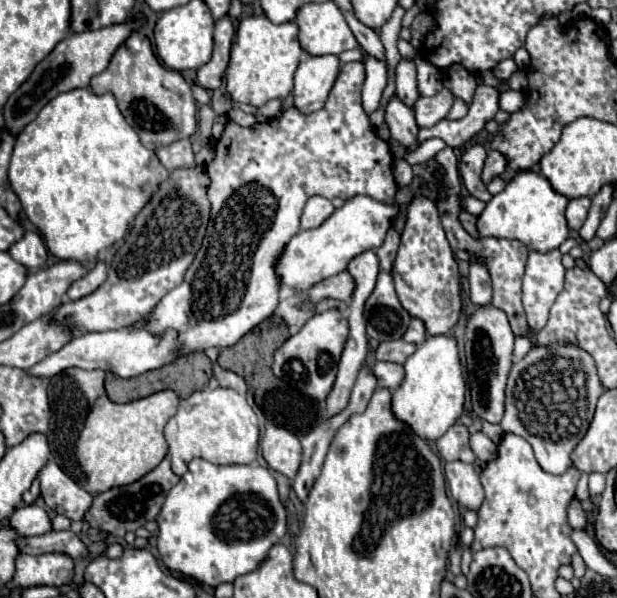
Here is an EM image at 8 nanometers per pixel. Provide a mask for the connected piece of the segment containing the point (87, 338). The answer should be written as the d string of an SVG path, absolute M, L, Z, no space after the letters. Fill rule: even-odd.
M143 325L123 327L117 331L85 333L83 337L71 339L59 351L47 355L43 361L25 369L25 373L31 377L51 379L53 375L61 373L63 369L79 367L79 369L103 369L103 371L111 371L123 379L129 379L129 377L137 377L145 371L163 367L165 363L173 361L177 357L175 355L175 339L177 339L175 331L165 331L165 335L155 337L155 335L149 335L149 331L143 329Z

